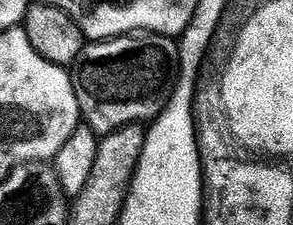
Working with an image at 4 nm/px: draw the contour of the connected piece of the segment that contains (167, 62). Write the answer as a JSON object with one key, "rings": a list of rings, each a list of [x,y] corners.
{"rings":[[[132,33],[117,39],[88,42],[70,68],[82,122],[90,127],[96,135],[102,137],[125,125],[134,123],[147,125],[158,119],[167,110],[171,96],[175,94],[180,58],[180,44],[170,35]]]}

